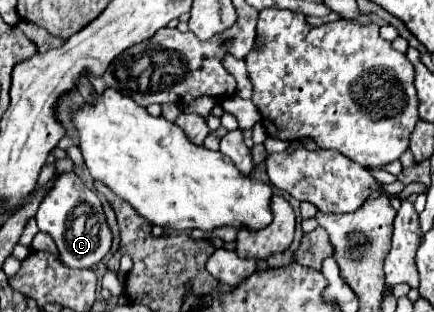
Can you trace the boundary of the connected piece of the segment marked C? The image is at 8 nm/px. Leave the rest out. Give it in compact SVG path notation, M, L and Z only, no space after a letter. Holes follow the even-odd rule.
M65 172L55 182L53 190L45 196L37 210L37 226L41 232L47 232L59 250L59 258L67 268L93 268L103 262L103 258L111 252L113 234L107 226L103 204L95 192L91 192L75 172ZM79 206L89 206L91 210L81 210L81 220L75 216L75 210Z

